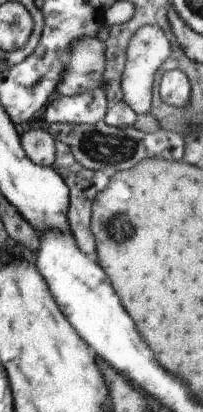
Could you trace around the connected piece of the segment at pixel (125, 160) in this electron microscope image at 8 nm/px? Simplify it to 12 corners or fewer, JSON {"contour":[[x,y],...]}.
{"contour":[[51,123],[83,168],[109,178],[145,157],[179,160],[183,137],[134,126]]}

